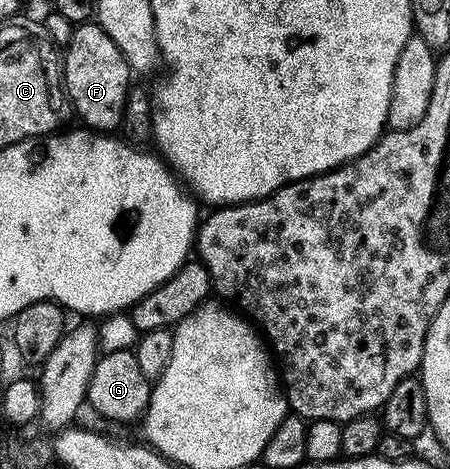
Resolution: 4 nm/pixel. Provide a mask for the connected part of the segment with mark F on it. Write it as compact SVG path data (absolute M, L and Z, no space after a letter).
M88 23L72 28L71 42L65 46L61 57L61 72L74 116L79 116L86 128L111 133L122 126L127 92L133 87L133 74L129 63L125 63L125 55L117 51L117 43L105 35L99 24Z

